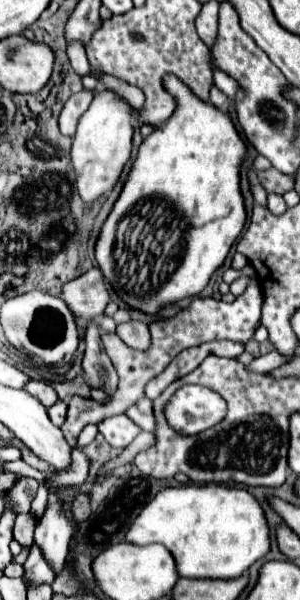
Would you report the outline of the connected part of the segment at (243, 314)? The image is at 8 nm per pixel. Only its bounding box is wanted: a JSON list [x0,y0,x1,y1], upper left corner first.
[61,281,263,447]

